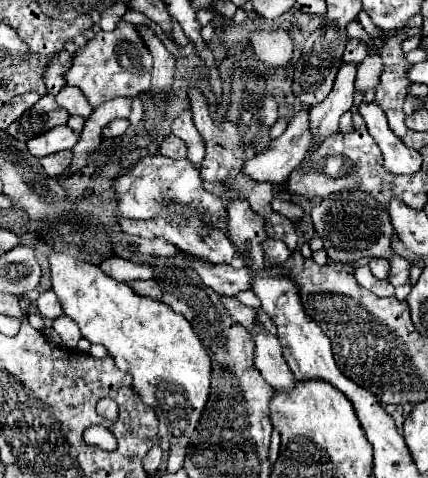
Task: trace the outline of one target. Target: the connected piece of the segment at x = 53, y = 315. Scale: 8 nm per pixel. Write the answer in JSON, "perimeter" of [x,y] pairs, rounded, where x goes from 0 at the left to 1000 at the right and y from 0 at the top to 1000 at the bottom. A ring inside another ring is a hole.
{"perimeter":[[[105,609],[105,613],[96,613],[96,621],[82,630],[86,634],[86,646],[91,646],[91,655],[105,663],[105,667],[133,667],[133,663],[143,663],[147,659],[147,642],[143,642],[143,634],[138,634],[138,626],[133,626],[133,617],[124,613],[124,609]]]}

